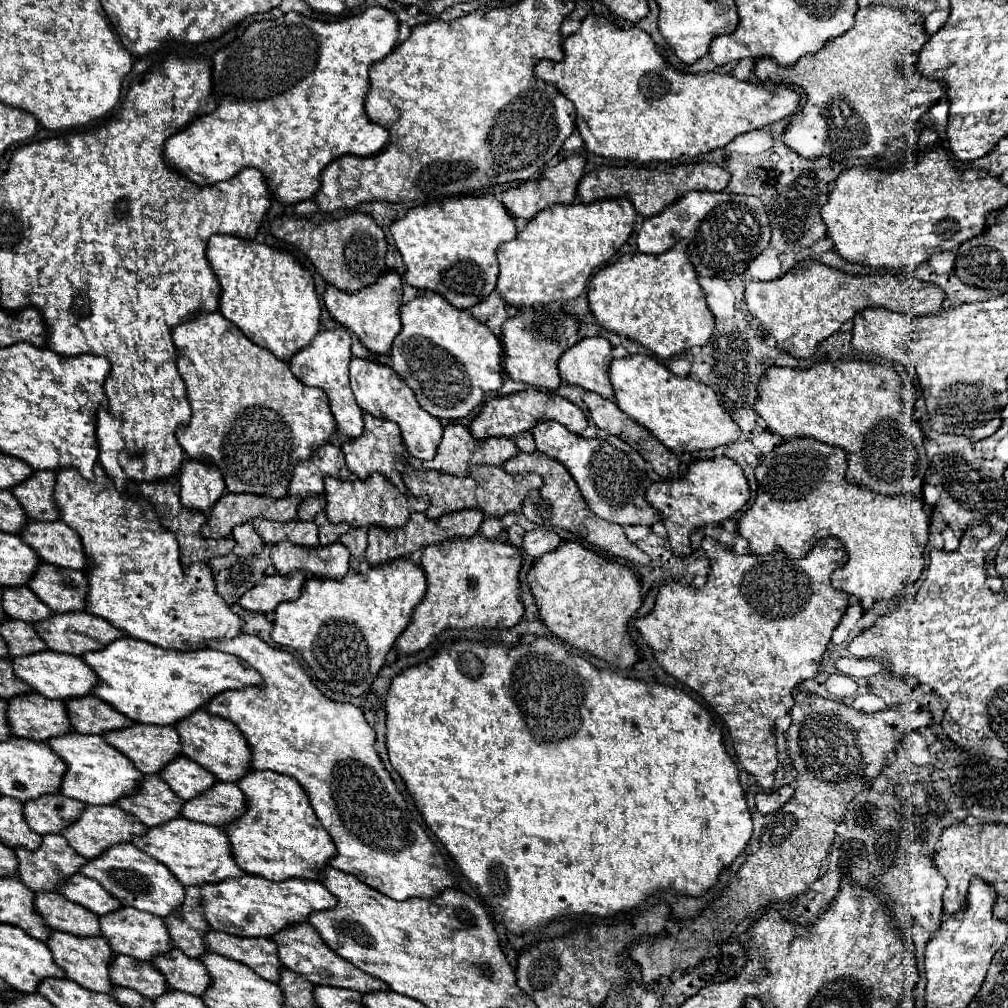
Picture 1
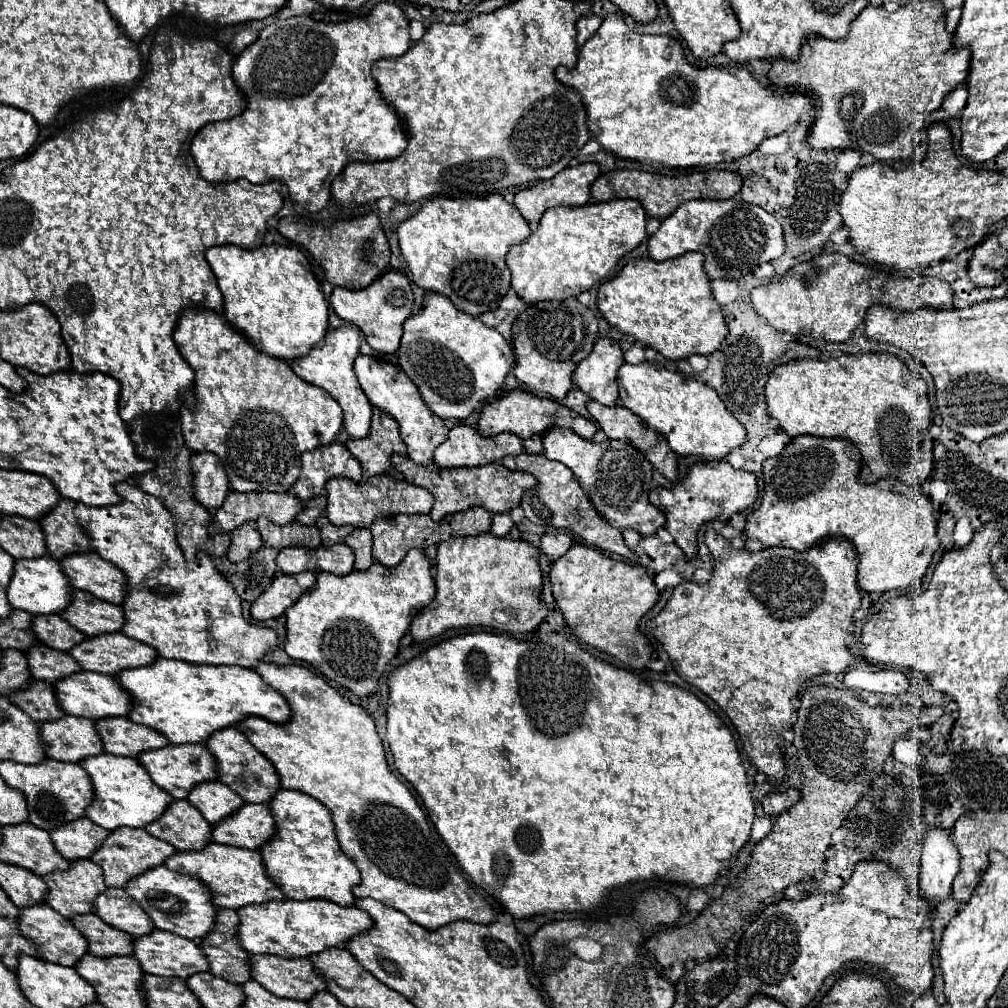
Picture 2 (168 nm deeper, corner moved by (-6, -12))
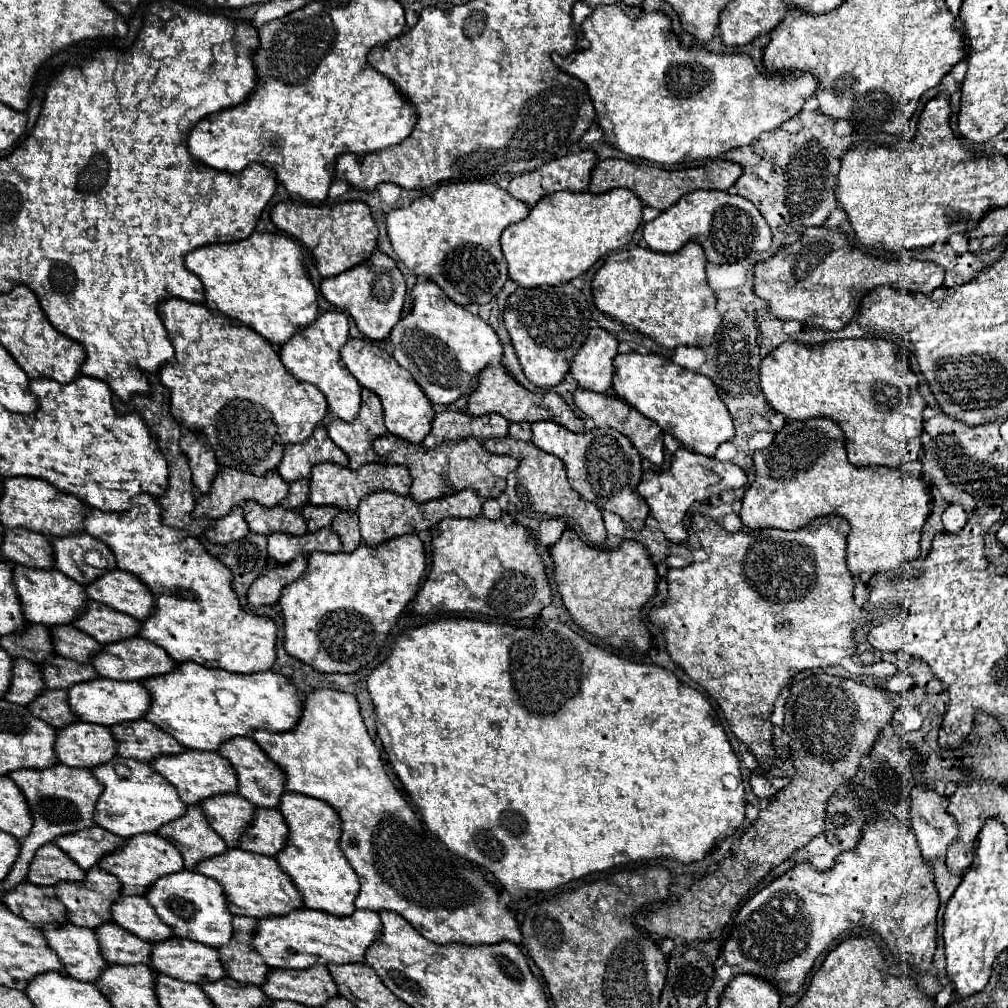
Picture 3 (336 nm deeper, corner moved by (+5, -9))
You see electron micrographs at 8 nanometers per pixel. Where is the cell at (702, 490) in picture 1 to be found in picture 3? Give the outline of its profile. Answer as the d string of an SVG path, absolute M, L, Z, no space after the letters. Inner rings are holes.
M680 446L674 454L674 460L668 470L664 472L652 472L646 470L642 474L642 480L638 484L638 494L644 496L644 500L650 506L652 516L658 520L662 532L668 540L682 544L688 538L688 532L684 528L684 514L694 502L708 502L710 498L720 496L724 490L740 488L746 484L746 472L736 466L734 462L720 462L716 458L708 458L702 454L696 454L692 450L686 450Z

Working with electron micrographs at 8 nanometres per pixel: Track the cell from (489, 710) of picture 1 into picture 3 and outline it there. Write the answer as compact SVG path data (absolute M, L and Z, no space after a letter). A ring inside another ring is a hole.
M438 618L438 620L432 620L430 624L422 624L422 626L416 626L416 628L410 628L406 630L402 636L398 636L390 648L390 656L376 668L372 670L372 674L368 676L368 692L372 696L372 702L374 702L374 710L376 710L376 730L380 734L380 740L382 740L382 746L384 750L388 752L388 758L390 758L390 764L392 768L396 770L396 776L400 778L402 786L406 788L406 792L410 794L410 798L416 802L416 806L420 808L420 814L426 822L426 826L458 856L466 858L466 860L472 860L474 864L478 864L480 868L484 868L486 872L492 872L494 878L500 882L502 888L506 888L510 894L514 894L516 898L520 896L526 896L530 890L536 890L536 892L546 892L546 890L552 890L552 888L558 888L562 884L568 884L572 880L578 880L590 872L602 872L602 870L608 870L612 866L620 866L620 864L626 864L626 862L632 862L632 860L652 860L656 856L666 856L666 858L672 858L672 860L678 860L682 864L690 864L690 862L696 862L696 860L702 860L722 838L728 838L736 832L736 828L742 826L744 822L744 808L746 808L746 802L744 802L744 784L742 784L742 774L740 774L740 760L736 760L736 754L728 742L728 736L714 712L712 716L712 706L708 702L708 698L698 692L696 688L690 688L688 684L682 684L670 670L662 668L662 666L656 666L656 664L638 664L638 662L630 662L630 660L624 660L624 658L618 658L616 654L588 642L584 636L576 634L570 626L562 624L560 620L544 620L542 624L538 624L538 628L530 626L530 628L518 628L518 626L510 626L510 624L490 624L490 622L482 622L482 620L472 620L472 618ZM546 662L552 662L552 674L554 678L550 676L550 668L546 668ZM550 676L550 678L546 678ZM556 684L556 686L554 686ZM522 816L522 818L518 818Z

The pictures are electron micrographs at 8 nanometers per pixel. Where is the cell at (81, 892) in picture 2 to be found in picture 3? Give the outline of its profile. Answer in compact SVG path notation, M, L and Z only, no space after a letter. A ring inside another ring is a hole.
M94 866L92 870L86 872L86 880L84 882L60 882L56 886L56 894L58 898L64 902L64 906L68 908L68 916L70 922L74 926L84 926L84 928L98 928L102 924L112 922L112 902L118 902L118 898L122 896L122 884L114 874L108 874L104 870L100 870L98 866Z

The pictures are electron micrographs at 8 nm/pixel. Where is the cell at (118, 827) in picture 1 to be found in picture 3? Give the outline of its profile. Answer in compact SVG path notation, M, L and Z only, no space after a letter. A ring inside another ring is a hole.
M142 834L142 836L136 836L136 838L128 838L126 846L122 846L116 852L102 858L98 866L120 878L122 894L126 894L126 896L144 896L146 890L158 878L180 872L184 868L184 860L182 860L182 854L178 852L178 848L172 842L160 838L158 834L150 834L150 836Z

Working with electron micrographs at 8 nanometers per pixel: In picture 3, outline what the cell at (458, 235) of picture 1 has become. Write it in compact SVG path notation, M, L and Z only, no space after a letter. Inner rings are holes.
M488 180L452 182L440 186L434 194L416 198L408 208L390 210L386 218L386 228L394 252L410 272L414 272L416 276L426 276L428 280L436 282L444 290L444 294L460 306L474 302L486 304L502 290L504 282L508 280L508 264L500 248L500 234L508 224L524 220L528 212L530 212L528 204L516 200L514 196L510 196L508 190L502 190L494 182Z

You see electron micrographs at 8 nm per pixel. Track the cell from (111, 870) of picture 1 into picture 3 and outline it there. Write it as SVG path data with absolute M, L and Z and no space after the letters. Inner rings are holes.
M182 870L178 874L160 878L152 888L148 888L146 900L180 938L188 938L212 948L226 946L232 940L234 926L232 926L232 914L228 910L228 898L224 888L214 878Z

